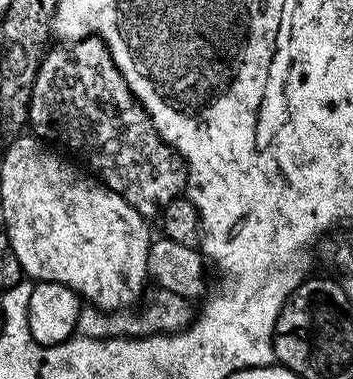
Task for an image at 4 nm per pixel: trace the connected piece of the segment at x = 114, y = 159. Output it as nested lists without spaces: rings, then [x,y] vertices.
[[[92,36],[62,48],[64,50],[48,49],[44,53],[43,63],[39,65],[27,113],[30,129],[43,140],[56,138],[59,142],[67,141],[68,148],[76,154],[74,157],[80,163],[88,162],[83,164],[94,171],[103,185],[117,192],[133,208],[137,208],[139,214],[158,215],[161,208],[173,201],[185,186],[185,170],[177,161],[175,151],[159,137],[155,127],[151,125],[151,115],[136,102],[126,80],[113,64],[105,42],[98,36]]]

